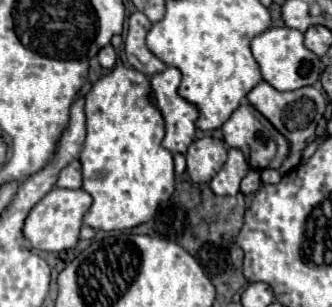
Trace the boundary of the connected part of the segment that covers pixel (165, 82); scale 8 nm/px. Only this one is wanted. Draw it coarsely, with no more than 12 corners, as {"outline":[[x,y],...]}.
{"outline":[[180,71],[150,79],[150,95],[166,121],[162,145],[184,153],[198,111],[178,95]]}

